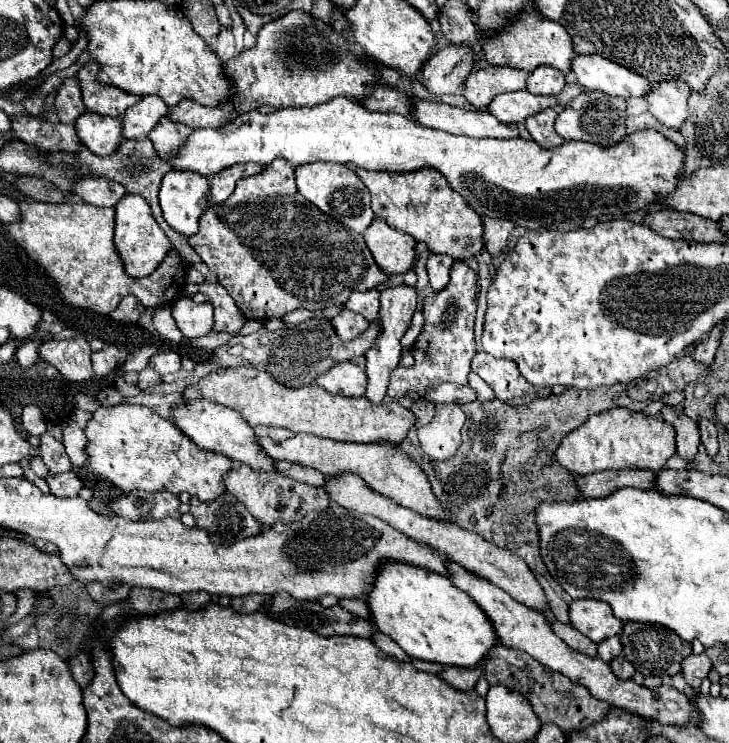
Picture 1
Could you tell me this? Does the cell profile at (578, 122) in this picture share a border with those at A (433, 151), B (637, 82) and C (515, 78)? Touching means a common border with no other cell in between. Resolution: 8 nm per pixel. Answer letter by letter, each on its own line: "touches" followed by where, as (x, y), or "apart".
A: touches (596, 143)
B: touches (607, 94)
C: apart

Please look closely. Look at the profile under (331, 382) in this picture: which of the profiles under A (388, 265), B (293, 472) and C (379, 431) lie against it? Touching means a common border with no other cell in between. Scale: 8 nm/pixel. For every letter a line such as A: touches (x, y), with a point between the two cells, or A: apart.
A: apart
B: apart
C: touches (338, 393)

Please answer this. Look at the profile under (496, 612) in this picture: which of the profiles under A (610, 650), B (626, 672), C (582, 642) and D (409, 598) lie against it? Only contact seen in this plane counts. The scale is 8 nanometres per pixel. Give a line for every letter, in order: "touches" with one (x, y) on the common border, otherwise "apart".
A: touches (602, 659)
B: touches (617, 676)
C: touches (567, 644)
D: touches (475, 603)

